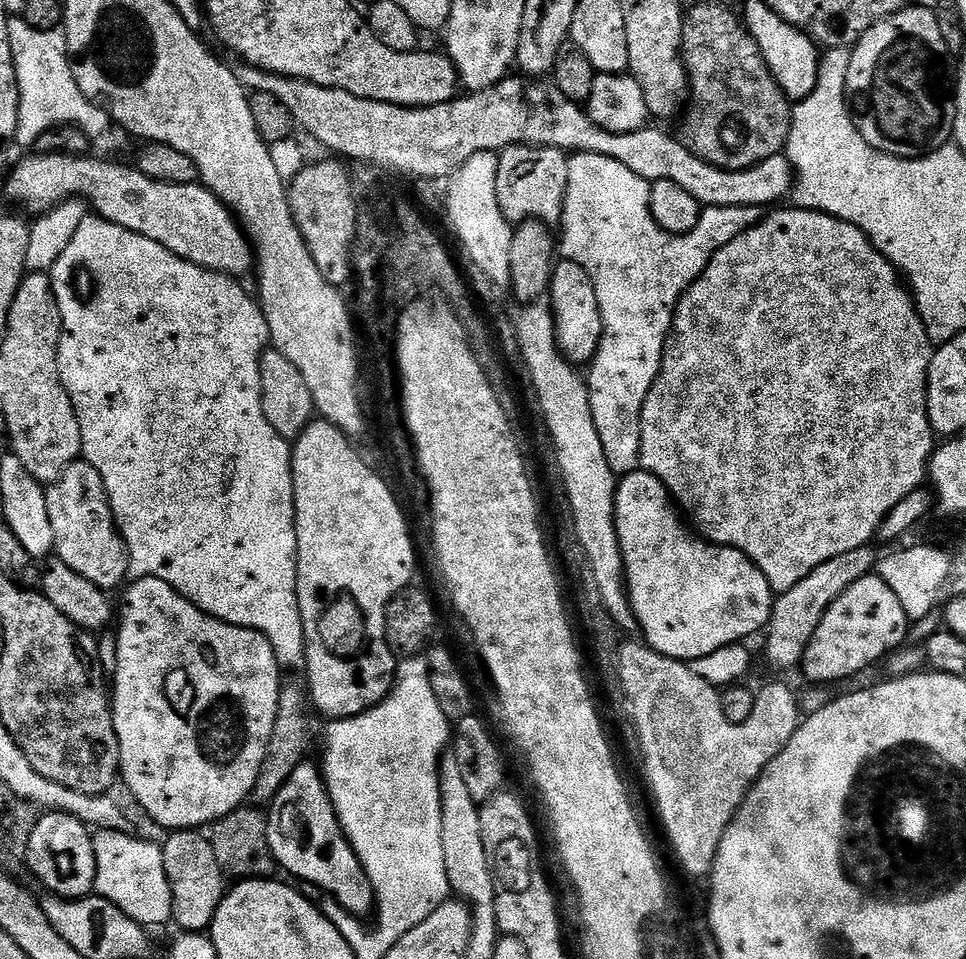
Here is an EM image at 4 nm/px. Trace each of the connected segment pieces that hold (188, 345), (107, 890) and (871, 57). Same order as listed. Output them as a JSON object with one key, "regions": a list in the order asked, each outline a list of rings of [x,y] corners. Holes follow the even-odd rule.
{"regions":[[[[89,214],[88,217],[81,222],[78,230],[74,230],[74,238],[70,238],[70,246],[66,246],[66,250],[62,250],[62,258],[58,258],[55,268],[50,272],[52,283],[56,286],[60,303],[58,303],[64,311],[64,328],[67,329],[64,333],[63,348],[59,350],[58,366],[60,367],[60,377],[62,378],[62,386],[68,391],[70,402],[74,406],[74,410],[78,414],[78,422],[82,430],[82,442],[84,450],[82,453],[83,459],[94,466],[94,470],[100,472],[100,477],[104,483],[104,489],[108,495],[108,505],[112,508],[112,517],[116,519],[116,527],[120,529],[120,536],[124,540],[124,544],[128,547],[128,580],[141,580],[147,576],[154,578],[162,578],[162,582],[166,582],[170,586],[174,586],[174,590],[178,590],[190,602],[194,602],[206,614],[210,614],[214,618],[218,618],[227,624],[234,626],[242,626],[243,628],[255,628],[257,632],[261,632],[264,637],[270,642],[270,646],[274,646],[274,654],[278,658],[281,666],[288,664],[301,663],[304,660],[304,627],[302,626],[302,614],[298,606],[298,594],[296,593],[296,491],[292,485],[292,449],[289,441],[278,434],[278,430],[274,430],[274,426],[270,426],[270,422],[264,413],[262,406],[262,386],[260,385],[260,357],[264,355],[270,344],[268,334],[268,323],[264,317],[264,311],[261,310],[259,303],[243,288],[239,279],[233,278],[224,272],[211,272],[208,268],[198,266],[194,262],[182,259],[178,254],[174,254],[170,250],[166,250],[166,246],[162,246],[158,242],[154,242],[150,238],[146,238],[137,232],[126,230],[122,226],[118,226],[109,220],[103,220],[100,216]],[[76,268],[85,268],[95,273],[96,280],[99,280],[99,296],[96,297],[96,302],[91,307],[83,307],[77,303],[72,295],[72,290],[69,288],[69,283],[72,280],[73,272]]],[[[103,830],[93,835],[92,845],[96,851],[95,891],[142,925],[168,924],[173,919],[172,885],[163,865],[162,847],[159,843],[151,844],[138,837],[127,832]]],[[[905,7],[894,15],[886,17],[885,20],[879,20],[870,30],[866,30],[866,34],[857,40],[851,49],[852,57],[850,58],[850,66],[846,74],[846,90],[845,97],[848,102],[848,111],[852,113],[852,118],[856,122],[856,128],[862,134],[862,138],[866,138],[868,144],[873,144],[875,148],[881,150],[904,150],[909,144],[912,148],[920,148],[916,150],[924,150],[929,146],[935,145],[940,135],[946,132],[946,96],[944,100],[944,91],[950,88],[950,64],[948,68],[948,40],[944,37],[944,28],[940,25],[940,20],[928,8],[911,8]]]]}

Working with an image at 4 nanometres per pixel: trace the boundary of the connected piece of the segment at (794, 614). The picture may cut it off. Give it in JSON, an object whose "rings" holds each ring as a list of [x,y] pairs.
{"rings":[[[870,543],[864,544],[849,553],[840,554],[836,558],[830,558],[795,584],[790,590],[779,593],[773,601],[771,618],[765,631],[766,656],[769,662],[776,668],[796,667],[803,661],[810,638],[818,628],[825,610],[836,601],[856,581],[862,577],[871,575],[877,568],[878,562],[883,563],[886,552],[881,545]]]}

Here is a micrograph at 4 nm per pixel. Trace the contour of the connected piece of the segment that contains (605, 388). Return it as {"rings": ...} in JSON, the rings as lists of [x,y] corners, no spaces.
{"rings":[[[576,152],[568,161],[568,189],[564,195],[562,217],[564,233],[558,236],[558,252],[563,259],[578,262],[578,266],[590,274],[598,294],[604,333],[596,357],[590,361],[587,369],[586,383],[598,438],[602,440],[610,470],[620,478],[640,468],[642,406],[646,402],[646,394],[650,394],[650,386],[654,386],[660,373],[664,344],[668,340],[668,331],[672,328],[678,302],[684,297],[685,290],[704,273],[719,248],[738,238],[738,234],[752,228],[762,219],[761,209],[756,206],[739,204],[721,208],[705,207],[694,230],[685,236],[675,236],[672,232],[662,230],[662,226],[658,226],[652,217],[651,193],[649,181],[643,180],[634,174],[634,170],[622,166],[622,162],[609,156],[597,152]]]}

